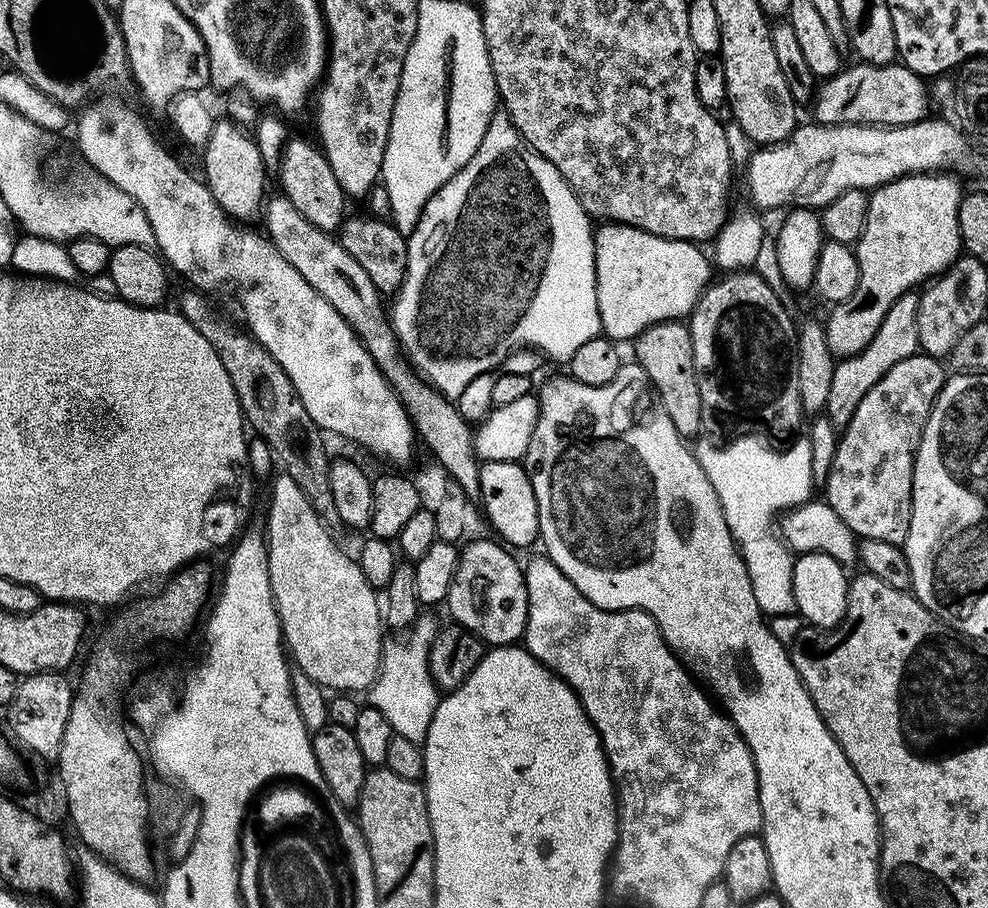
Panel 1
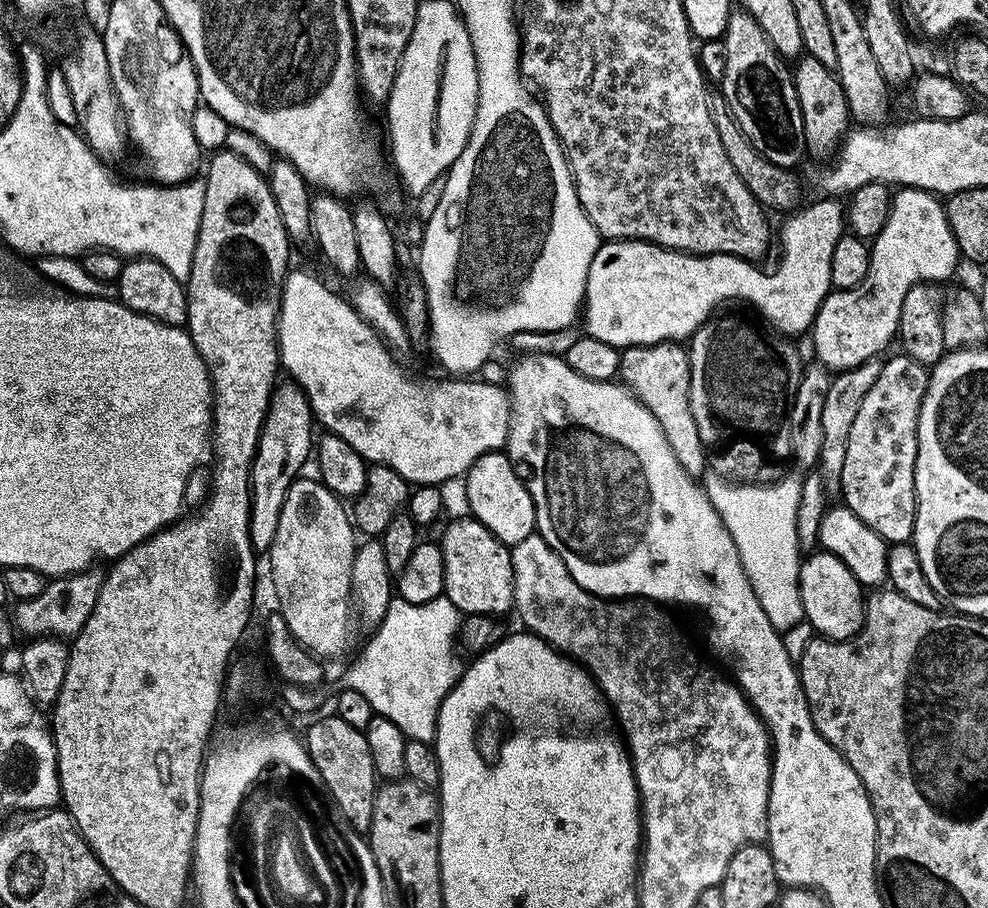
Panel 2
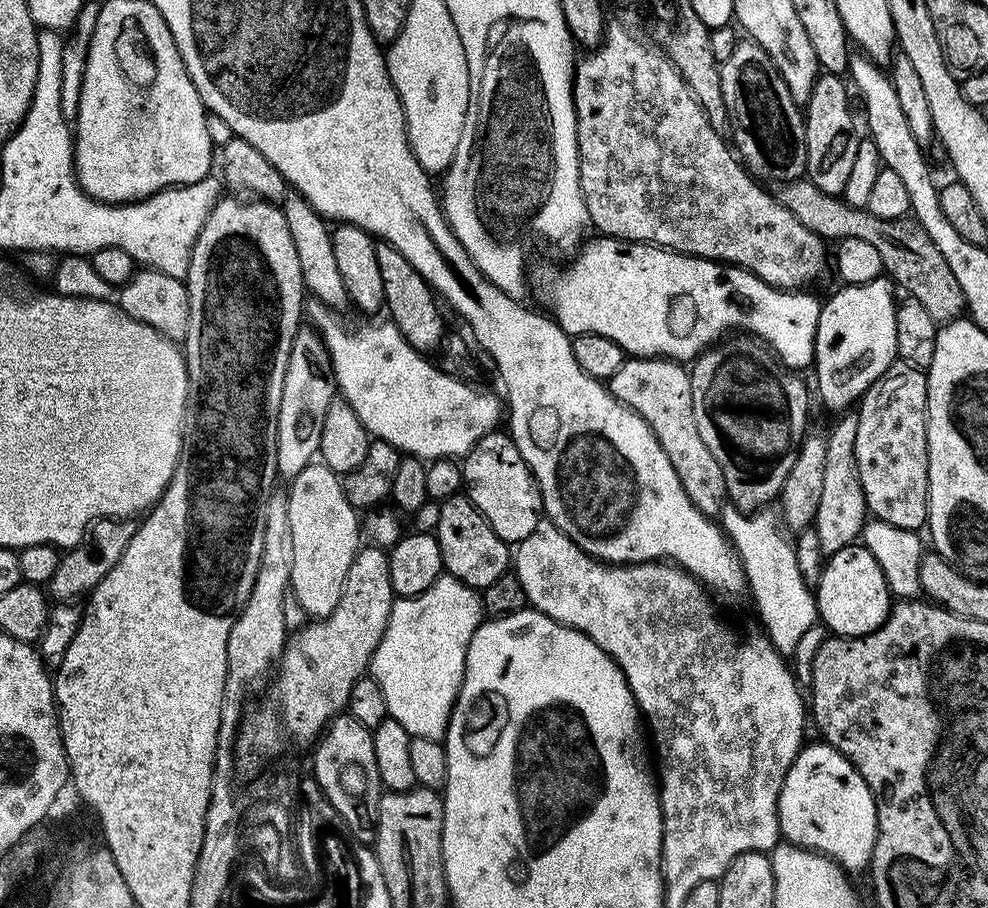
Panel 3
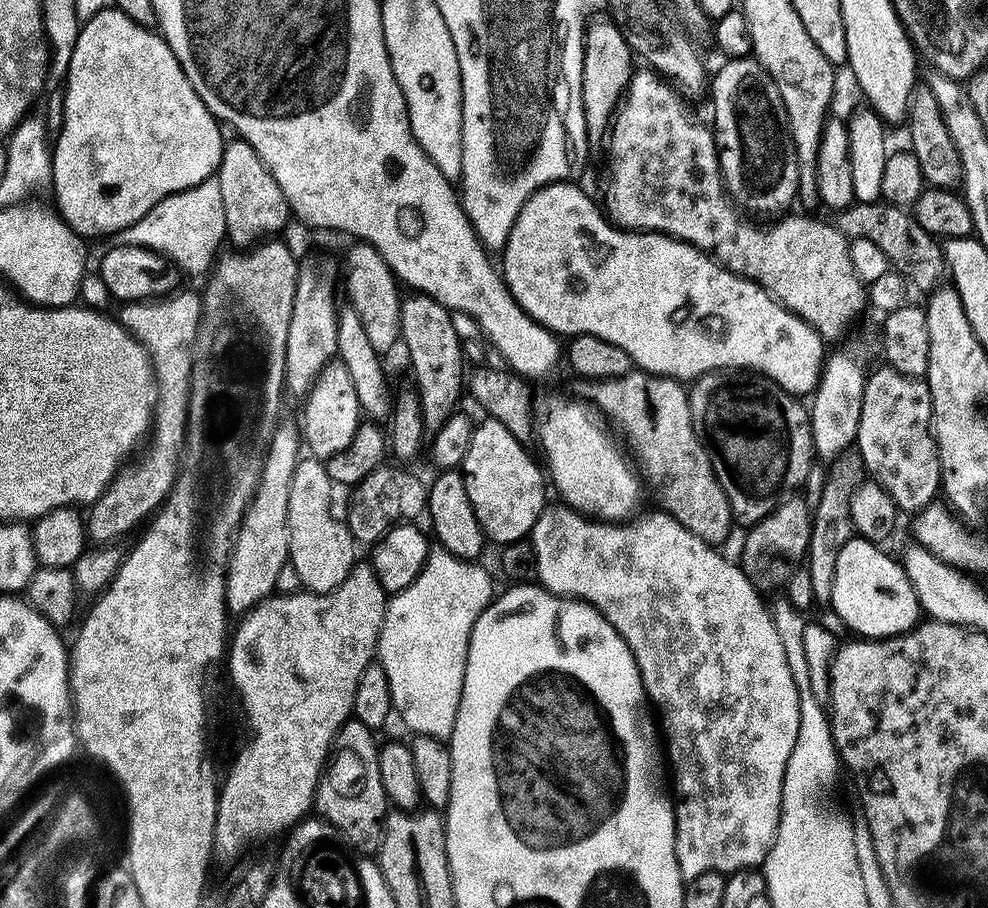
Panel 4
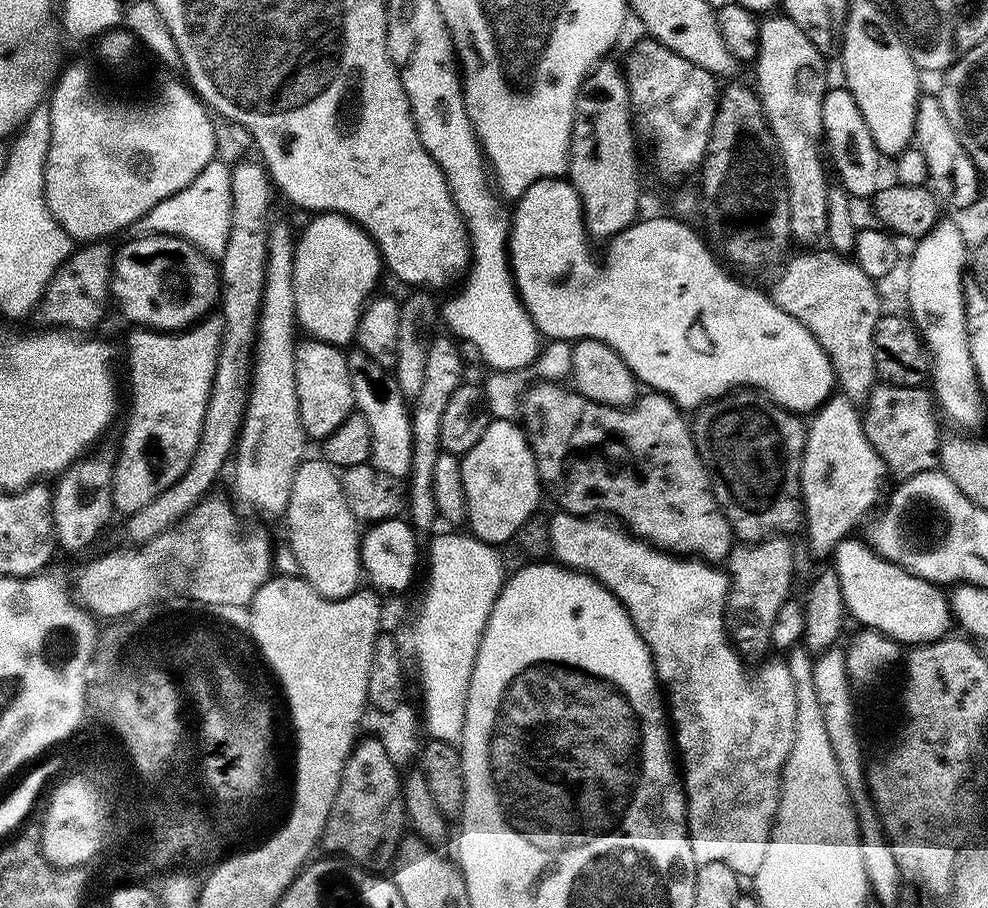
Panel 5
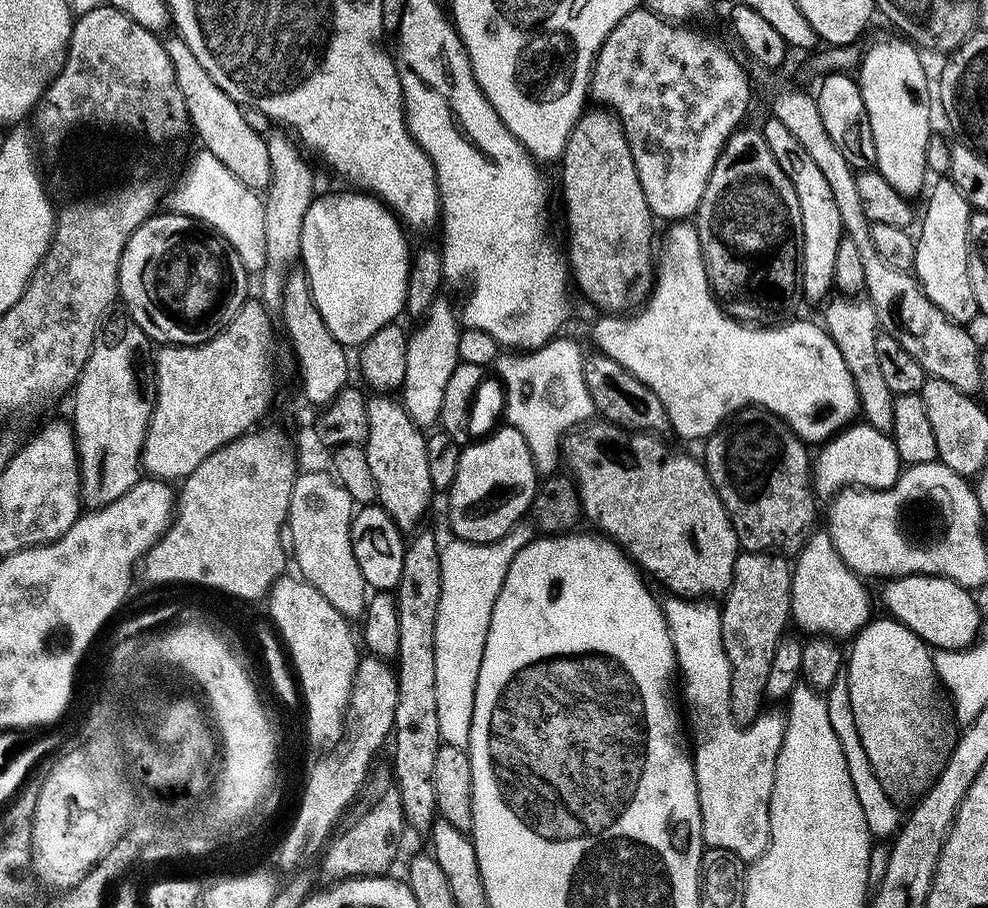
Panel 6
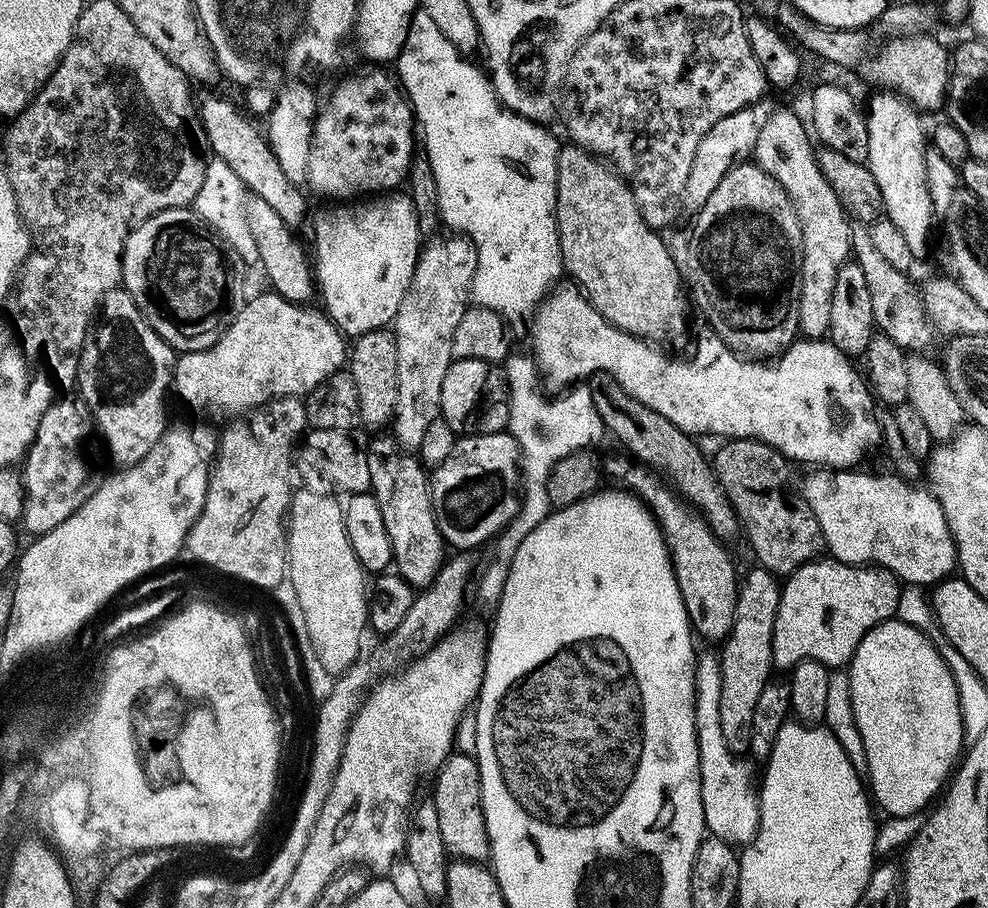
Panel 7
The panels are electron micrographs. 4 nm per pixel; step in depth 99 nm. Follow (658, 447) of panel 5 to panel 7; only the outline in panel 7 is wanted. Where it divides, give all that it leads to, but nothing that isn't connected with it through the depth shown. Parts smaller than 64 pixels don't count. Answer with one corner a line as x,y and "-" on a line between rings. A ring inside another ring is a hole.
612,456
603,461
605,473
613,476
617,485
623,486
634,496
639,496
651,510
652,517
660,524
660,532
672,555
672,569
686,606
688,623
693,633
704,640
722,642
730,634
738,606
738,572
732,556
727,552
725,541
718,539
710,530
704,517
681,498
655,471
644,464
624,456

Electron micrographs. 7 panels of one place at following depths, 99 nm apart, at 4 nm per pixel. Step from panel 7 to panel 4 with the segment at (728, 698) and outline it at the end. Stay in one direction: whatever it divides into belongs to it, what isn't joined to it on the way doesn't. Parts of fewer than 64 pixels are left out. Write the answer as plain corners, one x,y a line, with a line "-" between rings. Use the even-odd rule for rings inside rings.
792,494
781,500
769,516
747,529
748,537
744,540
742,567
757,585
779,584
780,586
788,580
790,573
788,563
791,560
805,559
811,538
812,519
810,504
808,506
800,494

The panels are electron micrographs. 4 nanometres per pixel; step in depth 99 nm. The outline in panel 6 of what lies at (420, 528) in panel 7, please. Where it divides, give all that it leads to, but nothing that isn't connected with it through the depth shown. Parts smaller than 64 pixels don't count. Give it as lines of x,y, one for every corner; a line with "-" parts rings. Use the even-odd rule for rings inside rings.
372,394
368,396
368,409
366,418
370,418
370,430
368,438
362,447
366,454
366,462
370,462
370,474
376,483
376,500
380,507
394,518
394,522
400,531
408,534
421,527
424,515
432,504
434,489
430,482
430,469
426,463
426,436
422,429
410,418
410,414
404,409
399,399
388,394

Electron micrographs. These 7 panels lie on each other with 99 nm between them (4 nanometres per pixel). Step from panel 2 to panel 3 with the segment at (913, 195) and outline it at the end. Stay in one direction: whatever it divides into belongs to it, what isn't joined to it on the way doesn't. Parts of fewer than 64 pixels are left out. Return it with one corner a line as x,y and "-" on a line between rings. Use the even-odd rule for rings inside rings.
883,276
874,282
840,288
821,305
812,363
818,394
823,404
837,414
851,409
898,358
898,304
891,294
893,283

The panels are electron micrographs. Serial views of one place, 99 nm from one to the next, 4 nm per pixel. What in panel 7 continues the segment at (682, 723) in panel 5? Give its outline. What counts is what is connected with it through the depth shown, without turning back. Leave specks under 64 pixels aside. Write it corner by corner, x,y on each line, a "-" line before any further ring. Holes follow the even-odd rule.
715,651
699,653
696,661
696,737
700,751
700,797
704,811
704,826
711,835
722,838
733,846
747,846
756,836
760,825
760,798
758,784
752,781
752,768
744,760
732,757
729,737
725,736
720,721
718,702
722,692
722,678
720,677
720,657

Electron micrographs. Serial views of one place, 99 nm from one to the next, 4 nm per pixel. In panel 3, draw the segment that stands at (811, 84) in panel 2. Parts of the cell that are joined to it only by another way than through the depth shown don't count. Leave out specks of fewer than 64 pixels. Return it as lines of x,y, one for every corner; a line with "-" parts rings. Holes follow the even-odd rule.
821,74
816,77
804,112
806,134
806,179
826,195
843,197
846,182
850,182
850,170
854,170
854,158
858,158
858,146
862,139
856,133
856,120
848,105
849,85
839,76

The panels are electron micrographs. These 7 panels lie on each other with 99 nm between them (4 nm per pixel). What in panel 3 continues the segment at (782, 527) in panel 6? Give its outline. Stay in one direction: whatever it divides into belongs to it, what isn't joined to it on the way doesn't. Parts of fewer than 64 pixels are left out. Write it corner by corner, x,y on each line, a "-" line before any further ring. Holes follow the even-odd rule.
736,334
733,340
721,339
695,357
690,368
694,398
694,426
706,442
706,450
714,454
714,462
722,466
727,499
740,511
764,510
777,499
786,482
786,474
794,470
808,428
808,388
803,375
780,363
771,348
751,334

